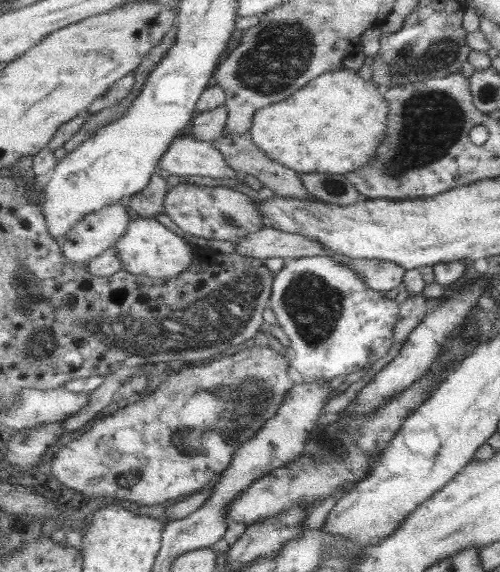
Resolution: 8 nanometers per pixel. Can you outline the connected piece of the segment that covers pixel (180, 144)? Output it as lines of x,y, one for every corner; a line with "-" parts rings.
188,136
177,137
162,159
161,167
171,175
185,178
201,176
224,180
234,179
239,173
214,143

